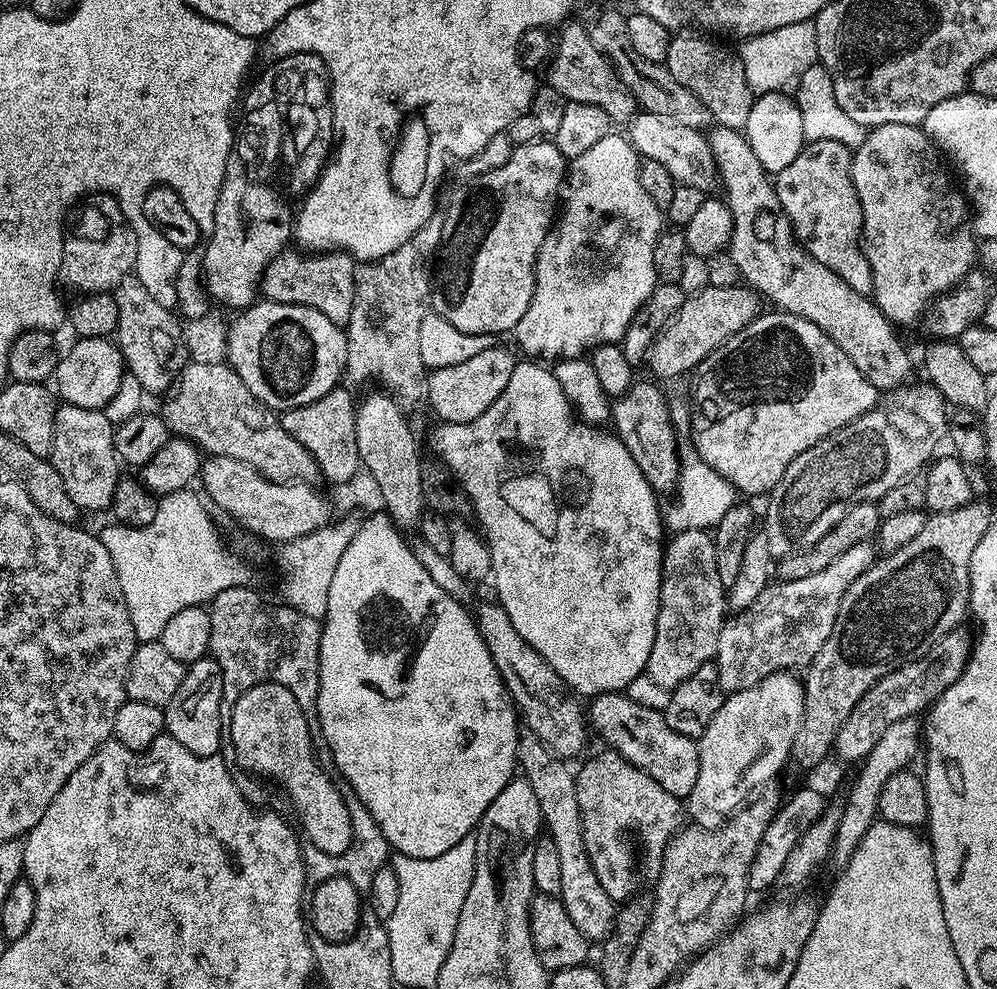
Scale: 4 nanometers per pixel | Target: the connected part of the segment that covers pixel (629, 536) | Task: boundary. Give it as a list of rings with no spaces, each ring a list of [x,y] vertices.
[[[521,359],[514,366],[514,374],[510,374],[510,382],[506,390],[498,394],[498,402],[486,410],[474,422],[462,422],[461,424],[435,425],[437,428],[432,432],[432,448],[441,465],[452,473],[464,495],[472,502],[475,519],[480,519],[479,527],[488,528],[486,539],[492,567],[494,569],[494,587],[496,600],[510,614],[510,622],[514,622],[514,630],[542,654],[542,658],[566,682],[580,698],[600,696],[603,692],[623,693],[634,678],[645,675],[650,650],[654,646],[654,634],[658,622],[658,610],[660,609],[660,583],[662,574],[660,566],[664,562],[664,549],[666,533],[662,523],[662,510],[658,508],[656,500],[658,494],[646,482],[642,470],[638,470],[638,462],[630,458],[630,450],[611,431],[596,432],[595,427],[589,426],[585,421],[578,418],[572,404],[566,398],[562,386],[558,386],[558,378],[551,367],[531,359]]]

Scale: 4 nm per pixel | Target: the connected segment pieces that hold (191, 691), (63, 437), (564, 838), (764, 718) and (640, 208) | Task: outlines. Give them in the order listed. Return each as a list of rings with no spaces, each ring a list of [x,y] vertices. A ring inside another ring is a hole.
[[[205,658],[187,665],[182,686],[178,686],[174,698],[164,708],[164,726],[167,735],[173,736],[190,754],[215,756],[221,751],[220,739],[225,739],[220,703],[222,702],[222,670],[218,662]]]
[[[61,403],[54,418],[54,442],[51,461],[58,478],[66,486],[66,494],[78,510],[100,512],[111,509],[114,490],[122,475],[122,461],[116,454],[114,434],[116,429],[103,410],[83,408]]]
[[[527,730],[519,733],[517,765],[523,770],[523,779],[530,782],[531,790],[537,795],[541,821],[560,855],[561,887],[559,899],[570,916],[571,922],[590,942],[602,942],[612,932],[615,920],[615,903],[598,882],[596,871],[590,866],[582,838],[581,812],[578,810],[576,779],[567,761],[556,757],[534,733]]]
[[[785,670],[775,672],[762,682],[746,690],[725,695],[724,704],[710,718],[710,726],[698,737],[698,779],[694,781],[694,790],[686,797],[686,804],[696,812],[713,812],[720,818],[728,818],[745,807],[761,790],[789,763],[792,755],[792,743],[802,726],[804,713],[804,685],[799,675]]]
[[[609,134],[606,138],[602,138],[602,142],[597,142],[590,150],[586,150],[586,154],[578,154],[578,158],[574,158],[567,165],[562,185],[562,207],[558,212],[558,222],[553,223],[548,237],[544,239],[538,250],[536,255],[536,285],[534,286],[532,301],[526,310],[526,314],[522,314],[522,322],[518,322],[518,326],[514,330],[517,344],[515,347],[517,349],[520,347],[524,351],[525,357],[539,358],[544,362],[575,360],[591,353],[592,349],[600,344],[620,344],[626,330],[632,324],[633,318],[637,312],[643,309],[644,303],[656,288],[658,277],[654,266],[654,246],[662,231],[662,225],[660,225],[662,210],[658,206],[654,206],[654,202],[650,202],[650,194],[646,194],[646,190],[642,190],[642,182],[638,178],[641,157],[629,142],[627,135],[616,135]]]

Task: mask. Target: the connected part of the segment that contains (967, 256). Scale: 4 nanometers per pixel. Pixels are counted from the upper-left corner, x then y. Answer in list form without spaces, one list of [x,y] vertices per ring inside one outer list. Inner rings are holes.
[[[883,124],[871,129],[865,135],[862,146],[858,146],[852,152],[852,181],[854,190],[858,194],[858,202],[862,206],[862,247],[866,258],[870,262],[870,272],[872,274],[871,299],[875,300],[876,305],[882,310],[882,314],[887,320],[891,320],[893,325],[912,324],[921,319],[927,313],[931,303],[941,294],[947,294],[963,281],[969,272],[973,271],[974,265],[978,260],[978,240],[972,231],[970,219],[970,205],[961,189],[952,185],[952,180],[948,177],[946,169],[940,165],[942,161],[941,153],[935,143],[925,134],[923,127],[915,124]]]

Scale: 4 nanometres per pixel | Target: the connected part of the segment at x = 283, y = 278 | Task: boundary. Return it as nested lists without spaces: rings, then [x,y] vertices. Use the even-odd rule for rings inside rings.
[[[288,250],[277,251],[264,266],[264,277],[260,280],[260,292],[263,299],[313,308],[326,314],[326,318],[330,318],[330,322],[341,326],[347,325],[356,293],[357,261],[353,260],[348,253],[339,250],[324,250],[319,254],[310,254],[314,256],[303,256],[300,252],[284,251]]]

